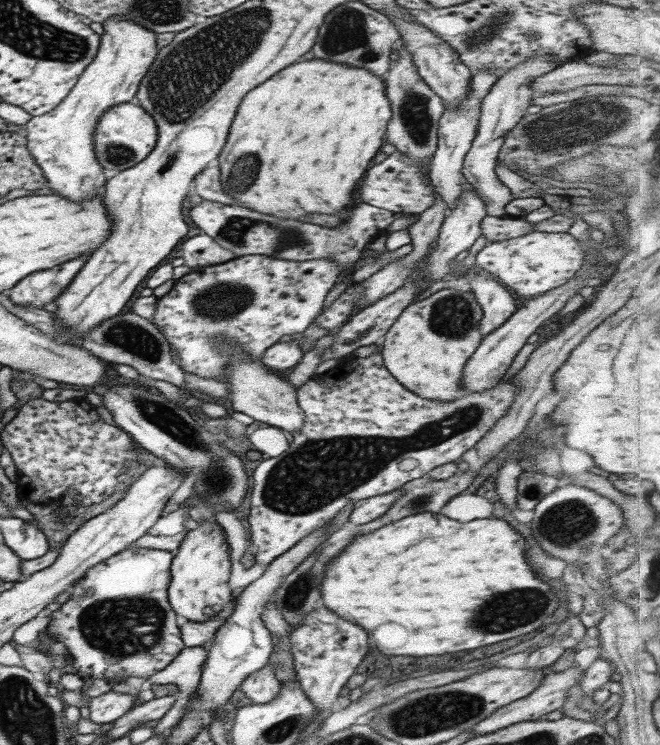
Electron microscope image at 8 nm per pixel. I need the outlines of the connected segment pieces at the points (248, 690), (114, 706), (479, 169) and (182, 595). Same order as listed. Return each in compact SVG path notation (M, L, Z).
M267 665L249 675L241 685L239 690L249 701L255 704L273 701L275 695L279 693L279 681L275 679L273 670Z
M109 690L107 693L90 698L87 703L88 719L98 725L113 723L131 710L134 700L135 696L117 694Z
M539 55L525 59L501 74L481 101L475 138L471 141L470 149L465 153L460 172L464 182L469 184L475 194L483 200L486 216L495 218L505 216L504 206L512 200L510 191L501 184L494 172L498 150L503 144L504 136L523 118L527 106L531 104L533 94L531 93L530 82L534 78L553 70L559 64L560 60L557 57Z
M210 518L190 524L177 549L177 554L170 562L168 603L177 617L208 621L235 596L227 586L231 562L224 530Z

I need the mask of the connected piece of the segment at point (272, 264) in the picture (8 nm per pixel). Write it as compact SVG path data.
M239 256L205 268L195 267L177 279L167 294L155 302L151 324L177 352L179 366L183 371L201 378L222 380L226 358L214 346L217 335L239 345L252 359L259 358L268 346L279 342L280 336L303 333L321 312L325 295L335 284L339 273L338 264L328 258L297 261L283 260L276 256Z

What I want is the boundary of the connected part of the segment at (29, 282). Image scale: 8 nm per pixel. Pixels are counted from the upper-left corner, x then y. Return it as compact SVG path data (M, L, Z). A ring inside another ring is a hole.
M87 254L83 258L80 256L47 270L27 274L8 290L7 298L17 306L42 308L43 305L53 302L63 289L66 289L86 258Z

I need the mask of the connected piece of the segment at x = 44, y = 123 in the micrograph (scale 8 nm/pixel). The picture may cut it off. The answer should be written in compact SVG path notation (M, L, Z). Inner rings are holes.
M127 15L110 16L102 22L102 26L103 33L100 34L97 52L93 60L79 75L77 82L70 88L67 96L53 110L31 117L24 124L27 152L33 158L35 166L41 170L41 174L46 180L46 187L52 191L52 194L57 194L65 200L73 200L75 204L85 202L85 200L93 200L95 194L103 189L107 182L103 176L103 168L95 159L92 141L99 115L110 109L111 106L133 101L139 81L144 77L158 53L156 34L147 30L147 27L133 22Z

